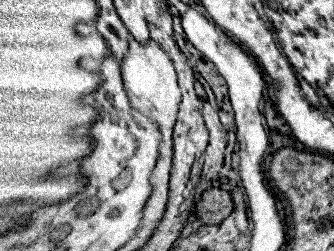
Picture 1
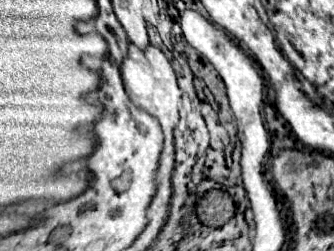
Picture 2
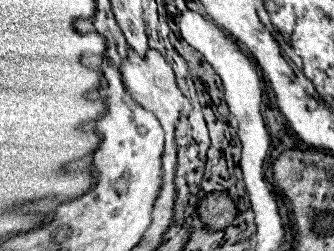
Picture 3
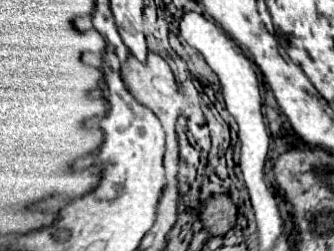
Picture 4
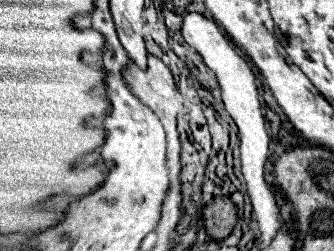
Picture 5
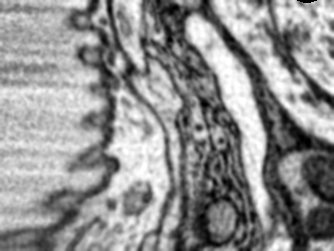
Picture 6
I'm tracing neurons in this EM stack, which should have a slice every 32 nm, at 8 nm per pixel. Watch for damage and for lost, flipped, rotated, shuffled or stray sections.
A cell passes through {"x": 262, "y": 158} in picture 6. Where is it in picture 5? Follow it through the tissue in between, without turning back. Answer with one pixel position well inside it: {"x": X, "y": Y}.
{"x": 240, "y": 94}

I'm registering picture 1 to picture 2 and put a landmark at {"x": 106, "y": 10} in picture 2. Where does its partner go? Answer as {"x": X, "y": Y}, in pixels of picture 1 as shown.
{"x": 106, "y": 10}

